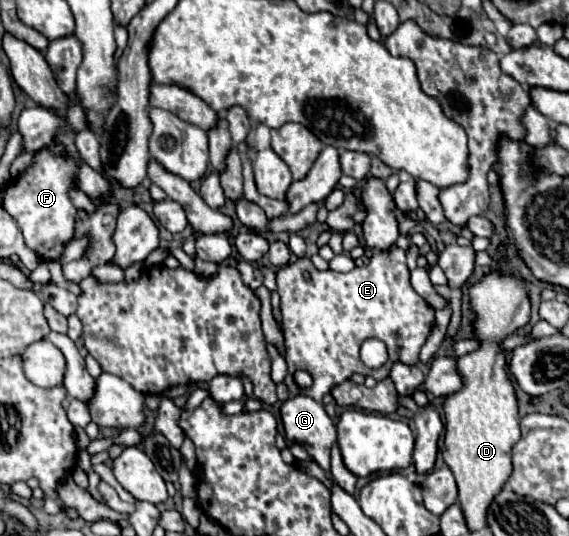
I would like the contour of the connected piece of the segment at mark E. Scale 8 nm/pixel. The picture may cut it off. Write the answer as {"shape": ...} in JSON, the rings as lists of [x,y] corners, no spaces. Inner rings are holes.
{"shape":[[[402,248],[374,252],[366,266],[354,268],[346,274],[334,270],[320,272],[312,266],[310,258],[304,256],[282,266],[276,272],[276,284],[286,348],[284,358],[288,364],[284,384],[292,396],[306,394],[322,402],[324,394],[348,380],[354,372],[382,380],[390,374],[390,366],[394,362],[416,364],[420,346],[424,346],[430,326],[434,324],[434,308],[430,308],[410,286],[406,252]],[[306,272],[310,274],[310,280],[304,278]],[[366,338],[378,338],[388,346],[388,362],[378,370],[366,368],[360,360],[360,344]],[[296,370],[310,372],[314,384],[306,390],[298,388],[292,378]]]}

